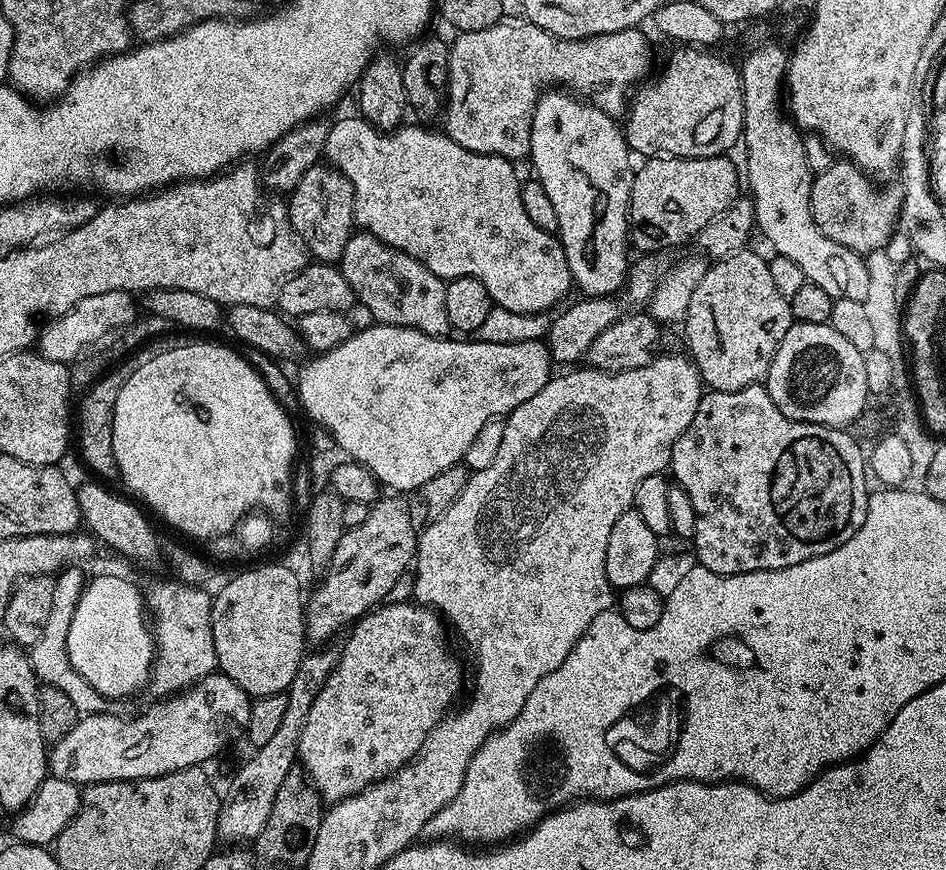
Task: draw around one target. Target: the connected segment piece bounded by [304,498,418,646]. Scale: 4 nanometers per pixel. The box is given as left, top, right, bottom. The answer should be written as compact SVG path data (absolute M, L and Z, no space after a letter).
M384 498L377 499L376 503L371 505L368 509L368 517L366 522L362 522L362 526L354 526L345 530L342 534L342 538L338 542L336 547L336 552L332 556L332 563L328 565L326 571L323 573L324 581L313 590L312 596L307 597L305 606L304 606L304 635L306 637L307 643L312 646L324 646L328 639L339 630L340 627L345 624L345 626L351 625L353 622L360 619L365 612L372 611L373 608L377 607L381 602L387 601L390 590L394 587L394 582L401 577L402 572L406 570L413 563L414 557L416 555L416 542L418 539L418 528L417 525L412 522L412 514L407 503L403 504L403 499L392 498L396 500L384 500Z

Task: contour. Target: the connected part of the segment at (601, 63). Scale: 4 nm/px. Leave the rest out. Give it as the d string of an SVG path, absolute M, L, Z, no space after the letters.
M501 22L486 30L459 33L448 49L448 82L446 103L442 109L442 128L450 139L458 142L458 146L471 152L483 156L505 156L513 162L520 162L523 156L525 159L530 153L532 115L536 104L553 86L587 100L607 116L623 117L628 111L630 93L641 82L647 81L653 71L652 48L640 28L598 34L585 40L563 40L533 24L519 23Z

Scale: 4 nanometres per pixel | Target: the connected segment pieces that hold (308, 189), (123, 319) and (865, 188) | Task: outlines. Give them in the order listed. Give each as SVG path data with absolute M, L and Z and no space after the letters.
M327 162L316 164L306 174L302 182L294 186L287 197L288 217L300 240L308 250L309 257L321 264L336 264L346 250L354 231L354 190L348 179Z
M131 292L90 294L86 298L82 298L82 302L78 302L70 310L66 310L66 314L49 320L41 328L38 337L40 355L50 358L50 362L71 365L72 360L78 358L78 354L82 350L86 350L86 346L90 346L94 342L98 342L98 338L110 334L110 330L118 330L137 319L138 311L136 312L136 304L132 300L135 299Z
M833 162L826 174L815 177L810 190L810 208L814 222L830 242L846 246L861 254L876 252L888 244L892 231L897 231L902 196L896 192L875 192L873 181L855 166Z

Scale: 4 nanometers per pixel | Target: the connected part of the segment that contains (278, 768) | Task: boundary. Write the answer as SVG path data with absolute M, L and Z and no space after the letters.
M312 650L305 655L304 661L298 666L298 674L294 674L294 682L288 687L286 718L282 718L274 738L270 738L266 746L255 749L251 753L253 756L233 774L232 785L229 786L228 793L223 793L220 801L216 834L221 841L252 842L258 834L262 834L262 826L266 826L266 818L270 818L270 810L274 807L274 794L278 794L278 786L282 786L286 774L297 767L296 747L302 734L302 726L306 722L306 714L310 712L318 690L322 690L326 678L336 665L337 653L324 651L328 650Z

